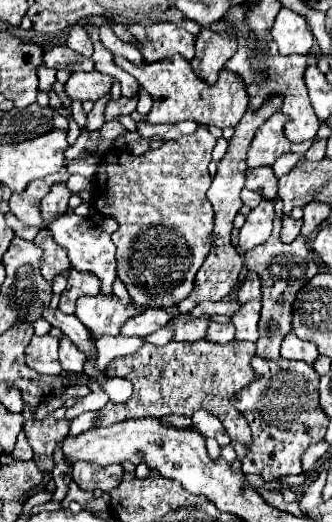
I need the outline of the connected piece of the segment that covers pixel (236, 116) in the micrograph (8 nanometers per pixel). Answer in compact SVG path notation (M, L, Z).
M113 55L113 63L127 73L131 73L139 85L151 95L153 107L147 115L147 123L179 123L179 121L195 121L199 125L215 125L215 127L235 127L247 107L247 93L243 89L243 81L233 77L223 69L219 73L219 81L213 87L203 85L191 71L191 63L183 57L173 57L171 61L157 61L155 65L137 67L135 63L127 61L123 55Z

